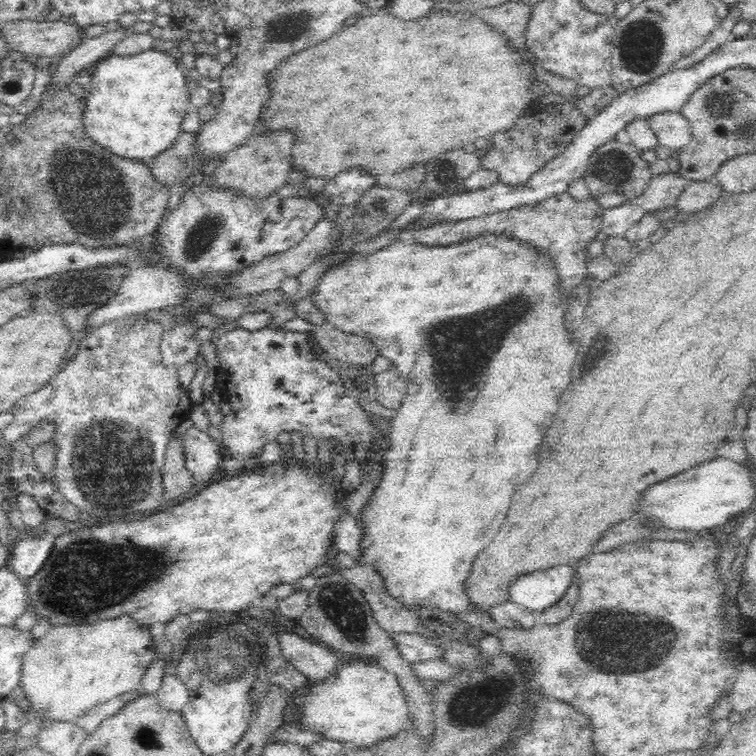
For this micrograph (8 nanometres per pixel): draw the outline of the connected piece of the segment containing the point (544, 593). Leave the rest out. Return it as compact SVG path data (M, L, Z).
M560 565L546 572L540 571L518 578L511 586L510 601L524 605L534 612L546 610L560 598L564 598L575 576L574 565Z

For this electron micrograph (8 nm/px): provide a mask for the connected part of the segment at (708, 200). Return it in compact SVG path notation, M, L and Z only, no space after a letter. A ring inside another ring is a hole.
M689 181L688 186L684 188L682 196L679 196L675 206L680 212L691 214L708 208L710 204L714 204L718 198L726 194L728 192L716 182Z

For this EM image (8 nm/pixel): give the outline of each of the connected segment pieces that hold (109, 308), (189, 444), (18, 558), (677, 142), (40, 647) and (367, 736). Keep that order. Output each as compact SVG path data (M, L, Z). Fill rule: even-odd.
M154 264L132 267L132 274L122 282L120 297L94 312L87 323L87 327L97 329L104 322L110 322L125 315L148 313L150 310L164 308L171 309L171 306L184 302L184 286L186 284L177 270Z
M188 428L181 436L186 449L186 467L196 482L211 484L210 480L218 474L223 461L223 447L210 434L198 428Z
M47 534L26 537L16 542L8 567L28 579L35 577L44 568L44 562L47 562L52 552L54 542L55 537Z
M660 112L648 121L662 146L678 150L692 140L692 123L682 113Z
M121 614L86 624L57 624L50 632L38 638L36 644L24 654L24 676L18 692L36 709L42 709L44 718L39 721L39 726L56 719L76 722L77 716L92 705L140 689L142 678L150 665L161 658L154 648L156 642L152 638L150 628L150 625L136 622L130 614Z
M359 657L342 662L334 678L314 681L314 686L306 686L289 702L300 708L300 726L304 730L359 748L370 748L382 740L396 738L412 724L407 694L400 679L392 671Z

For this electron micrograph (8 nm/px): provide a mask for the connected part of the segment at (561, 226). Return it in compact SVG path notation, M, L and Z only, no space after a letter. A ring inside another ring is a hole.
M568 191L561 192L535 205L521 205L506 211L487 214L458 220L446 219L432 225L416 228L413 231L416 243L430 246L446 246L456 244L482 233L496 233L512 235L522 241L537 245L540 250L548 252L557 262L560 280L566 288L574 284L582 284L588 273L588 246L597 238L602 237L602 216L604 209L589 197L578 201ZM566 278L566 280L564 280ZM576 278L576 280L572 280Z

